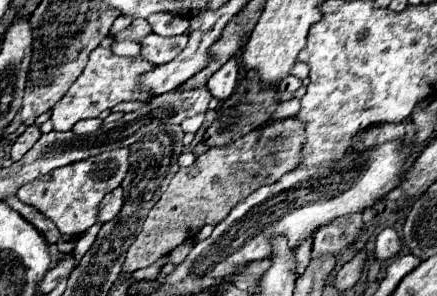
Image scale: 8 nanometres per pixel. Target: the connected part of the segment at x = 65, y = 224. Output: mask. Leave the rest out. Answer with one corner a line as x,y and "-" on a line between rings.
118,148
118,150
102,152
98,156
90,156
86,160
56,168
44,176
24,184
16,196
24,204
38,208
46,218
50,218
58,226
58,230
62,234
80,236
92,224
96,224
100,200
104,198
104,194
108,194
120,186
126,172
128,172
128,148

